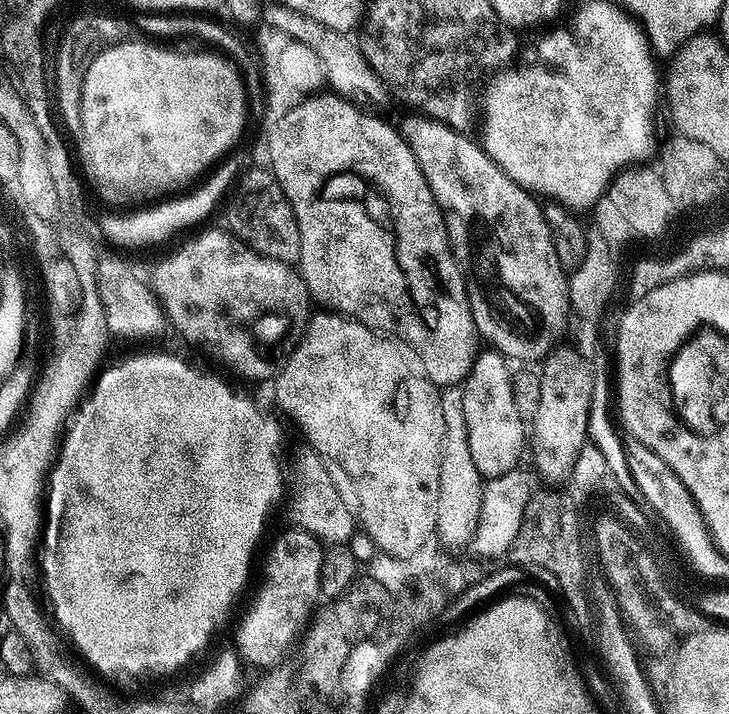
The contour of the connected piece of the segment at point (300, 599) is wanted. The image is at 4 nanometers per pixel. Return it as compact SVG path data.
M295 531L282 533L273 544L268 554L260 594L236 630L234 647L239 659L244 664L253 664L259 670L271 670L277 664L284 663L294 645L301 639L322 600L320 575L325 545L309 532Z

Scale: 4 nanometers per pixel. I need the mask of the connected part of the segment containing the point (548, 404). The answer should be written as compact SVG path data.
M553 347L539 369L542 398L538 414L530 421L530 452L536 468L548 480L571 477L572 466L588 440L588 415L594 403L593 365L575 347Z

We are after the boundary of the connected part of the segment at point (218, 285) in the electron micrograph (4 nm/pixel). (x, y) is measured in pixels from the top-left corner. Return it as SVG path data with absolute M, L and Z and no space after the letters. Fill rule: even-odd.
M223 227L220 228L208 228L205 232L190 237L185 244L178 245L173 252L166 253L153 266L152 273L147 273L146 283L164 309L169 325L173 324L188 339L198 340L206 347L213 348L234 371L250 380L264 380L277 371L278 364L272 361L270 353L256 348L252 341L252 328L260 335L260 344L264 348L282 347L288 332L292 338L299 337L310 316L308 289L295 267L259 256L237 236Z

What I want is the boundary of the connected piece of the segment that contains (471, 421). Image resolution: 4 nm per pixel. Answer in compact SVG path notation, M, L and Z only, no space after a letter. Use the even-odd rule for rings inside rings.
M495 350L484 351L481 351L479 355L477 355L476 359L473 360L472 365L470 366L470 370L468 371L468 376L464 379L464 383L462 385L462 414L466 416L466 438L469 442L470 458L474 458L474 466L478 470L480 477L491 478L494 476L501 476L507 472L511 472L517 467L517 465L519 465L516 463L518 463L520 460L520 451L522 451L523 448L525 451L526 448L526 424L525 421L520 419L518 410L516 407L514 407L514 390L512 389L512 377L514 372L513 369L508 369L508 367L510 367L509 361L500 352Z

